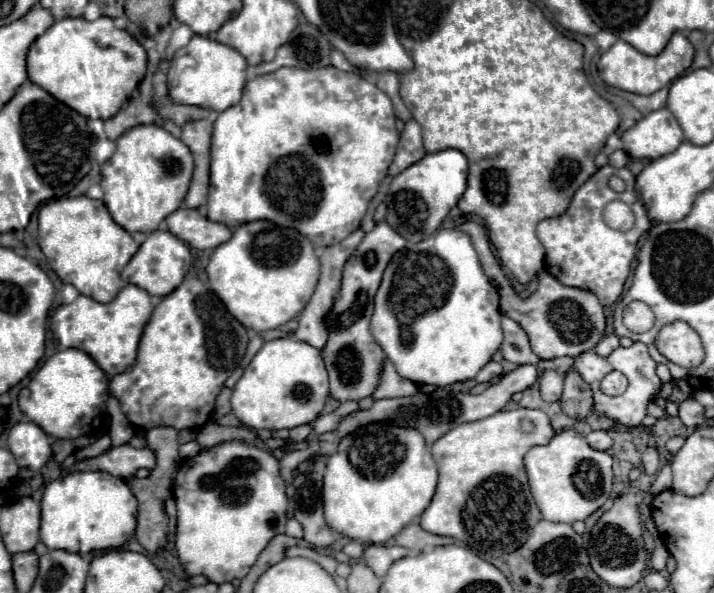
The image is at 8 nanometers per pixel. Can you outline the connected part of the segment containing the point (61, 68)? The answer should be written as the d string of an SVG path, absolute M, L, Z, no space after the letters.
M100 16L94 22L88 22L84 18L64 18L54 22L32 44L28 52L28 78L34 84L40 84L40 88L44 88L48 94L56 96L56 100L68 104L78 114L86 118L108 120L120 110L120 106L144 78L144 70L138 66L140 62L144 64L144 58L146 58L144 48L126 30L118 30L112 18L108 16Z

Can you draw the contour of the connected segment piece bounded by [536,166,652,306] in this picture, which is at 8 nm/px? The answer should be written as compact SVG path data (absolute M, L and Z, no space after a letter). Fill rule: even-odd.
M604 166L582 188L576 190L576 194L572 198L572 204L568 206L568 210L560 218L548 218L548 220L542 220L538 224L536 236L546 248L544 268L556 280L560 280L566 286L588 288L598 296L598 300L604 306L612 306L614 302L618 302L618 298L624 290L624 282L630 274L630 266L632 266L632 260L636 256L638 240L644 232L650 230L650 226L652 224L646 216L646 210L634 194L634 176L626 168ZM612 174L620 176L626 182L626 190L622 194L614 192L608 186L608 178ZM610 200L622 200L634 210L636 224L634 224L632 230L618 232L618 230L612 230L610 226L604 224L602 210Z

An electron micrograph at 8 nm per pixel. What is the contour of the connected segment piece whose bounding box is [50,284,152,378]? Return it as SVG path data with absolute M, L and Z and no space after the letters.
M128 284L108 304L100 304L88 296L78 296L72 304L60 306L50 318L50 330L64 348L80 348L88 352L96 364L100 364L100 368L112 378L134 364L140 332L144 332L148 316L152 316L150 294L142 288L136 288L134 284Z

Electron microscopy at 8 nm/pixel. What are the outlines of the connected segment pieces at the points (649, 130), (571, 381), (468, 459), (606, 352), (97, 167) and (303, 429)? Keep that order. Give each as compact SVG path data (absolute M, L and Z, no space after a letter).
M654 110L622 134L622 150L638 160L656 160L674 152L684 134L670 110Z
M568 370L564 378L562 412L572 418L586 418L594 408L593 392L576 370Z
M530 408L500 410L494 416L452 428L432 446L440 476L436 494L420 516L420 526L430 534L456 538L488 558L498 558L520 548L524 544L522 524L526 540L530 528L540 520L522 458L530 448L548 444L552 436L554 428L548 416L542 410Z
M608 334L608 336L604 336L604 338L600 340L600 344L598 344L596 348L592 348L592 352L594 352L596 356L600 356L600 358L608 358L618 346L620 346L620 338L618 338L616 334Z
M156 124L136 126L124 132L116 144L118 146L114 150L114 156L104 164L92 158L89 148L91 170L83 179L92 185L84 195L102 201L104 198L108 212L124 230L146 234L154 232L158 230L160 222L184 202L194 168L192 154L182 140L174 138L170 132Z
M304 424L304 426L296 426L290 430L290 442L302 442L310 436L312 432L312 426L310 424Z

